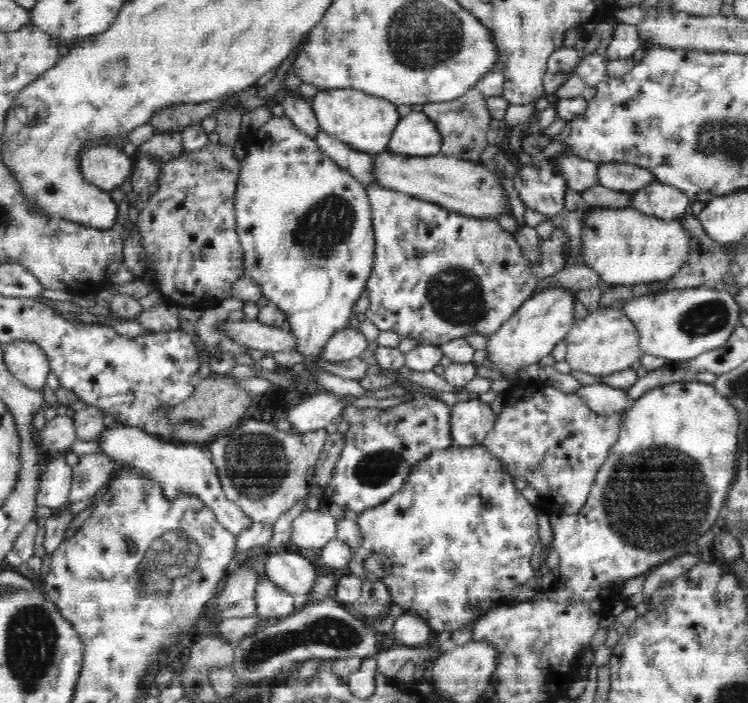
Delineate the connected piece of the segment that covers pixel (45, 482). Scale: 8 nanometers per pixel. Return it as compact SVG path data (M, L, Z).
M66 456L50 458L40 475L37 504L56 512L69 502L69 492L73 479L72 467L66 463Z

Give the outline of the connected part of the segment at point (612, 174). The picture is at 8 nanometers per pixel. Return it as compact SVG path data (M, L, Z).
M598 164L596 177L600 185L610 190L632 192L648 186L655 178L646 168L634 164Z

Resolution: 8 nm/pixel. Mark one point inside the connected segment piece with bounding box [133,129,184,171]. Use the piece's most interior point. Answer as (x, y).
(165, 145)

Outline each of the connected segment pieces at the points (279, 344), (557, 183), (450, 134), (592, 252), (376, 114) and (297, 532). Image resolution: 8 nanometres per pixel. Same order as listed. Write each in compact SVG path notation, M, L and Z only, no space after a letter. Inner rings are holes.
M245 318L226 322L220 328L228 338L232 338L242 346L273 353L296 350L296 335L292 335L286 327L270 327L258 320L251 321Z
M524 167L522 172L519 172L513 177L514 187L517 190L517 194L521 198L524 206L536 210L536 212L541 212L550 216L550 218L555 218L556 215L560 214L564 210L564 194L567 188L566 179L562 176L560 172L524 172Z
M475 87L456 100L447 103L424 104L422 112L436 123L436 130L440 131L442 138L440 155L452 156L473 163L479 162L484 148L488 146L487 130L492 118L487 107L487 98Z
M595 207L585 218L580 264L592 267L608 284L634 285L672 278L684 266L690 252L681 219L662 220L632 207Z
M350 88L318 91L311 104L320 129L356 151L370 155L387 150L395 126L401 119L397 107L388 100L377 99L376 96Z
M325 511L302 512L293 520L292 542L302 549L322 549L336 539L337 520Z

